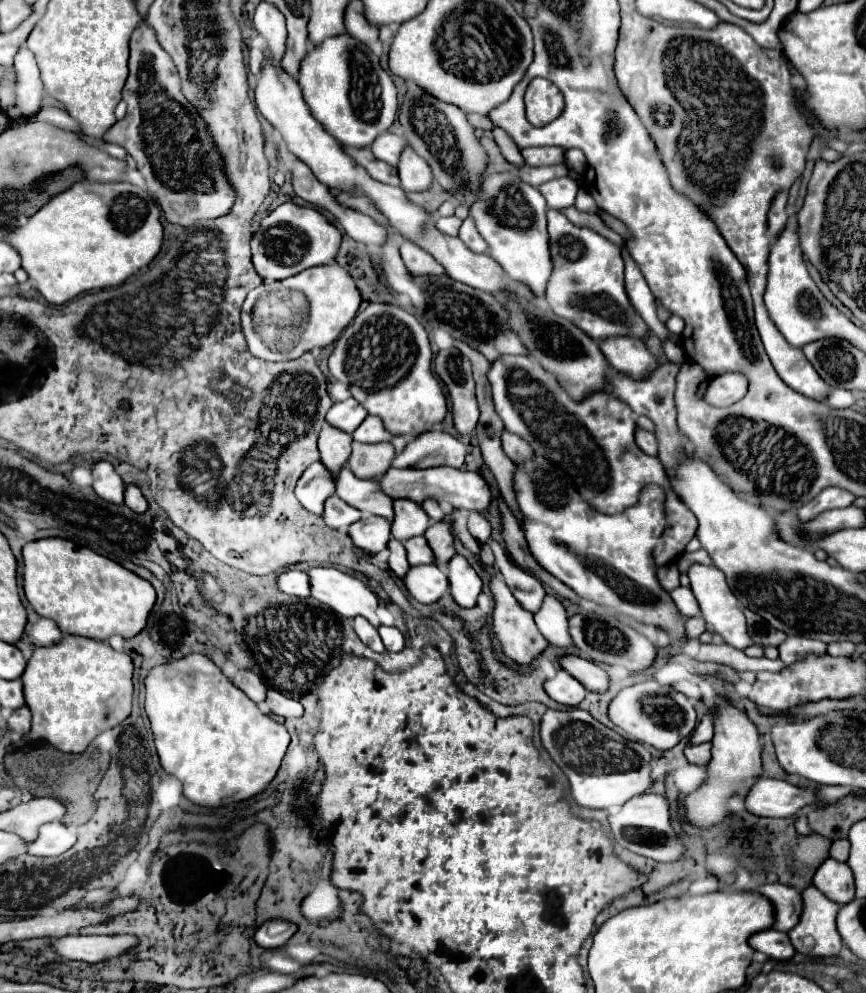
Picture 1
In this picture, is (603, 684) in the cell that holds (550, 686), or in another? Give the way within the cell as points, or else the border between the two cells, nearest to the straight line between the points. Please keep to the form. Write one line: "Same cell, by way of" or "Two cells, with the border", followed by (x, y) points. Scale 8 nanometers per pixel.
Two cells, with the border (562, 669), (566, 670), (575, 680), (583, 684), (588, 693)

